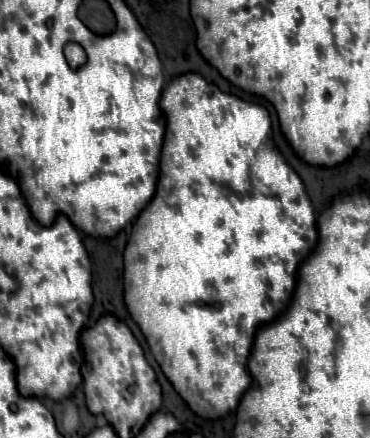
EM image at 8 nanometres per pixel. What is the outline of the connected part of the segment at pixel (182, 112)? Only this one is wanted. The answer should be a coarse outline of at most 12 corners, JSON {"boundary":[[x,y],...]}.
{"boundary":[[162,92],[124,300],[202,418],[318,240],[264,106]]}

